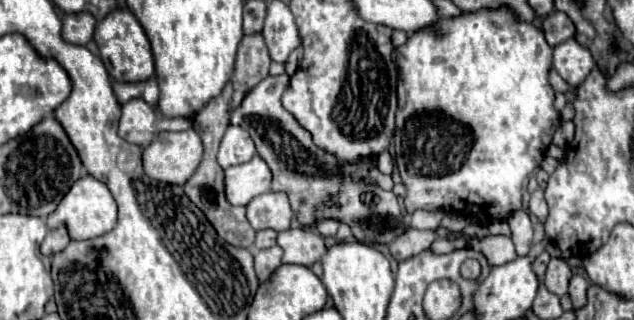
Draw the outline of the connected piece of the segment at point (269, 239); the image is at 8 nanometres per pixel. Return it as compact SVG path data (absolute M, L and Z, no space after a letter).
M259 230L257 236L255 236L255 248L261 250L261 248L271 248L277 244L277 232L275 230Z

